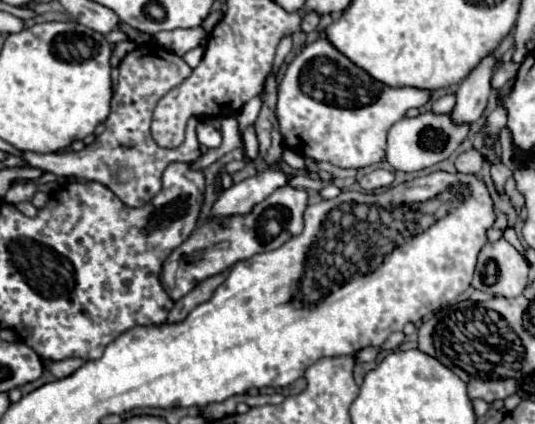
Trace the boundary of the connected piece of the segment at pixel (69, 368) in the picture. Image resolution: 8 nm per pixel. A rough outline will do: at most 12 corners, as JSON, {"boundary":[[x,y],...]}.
{"boundary":[[81,358],[63,362],[45,362],[53,376],[71,376],[83,364]]}

